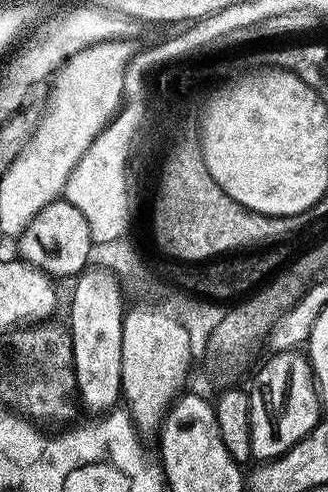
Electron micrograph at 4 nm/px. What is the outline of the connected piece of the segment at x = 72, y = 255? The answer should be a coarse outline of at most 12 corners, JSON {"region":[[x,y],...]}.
{"region":[[64,198],[16,244],[52,278],[76,277],[95,251],[87,218]]}

